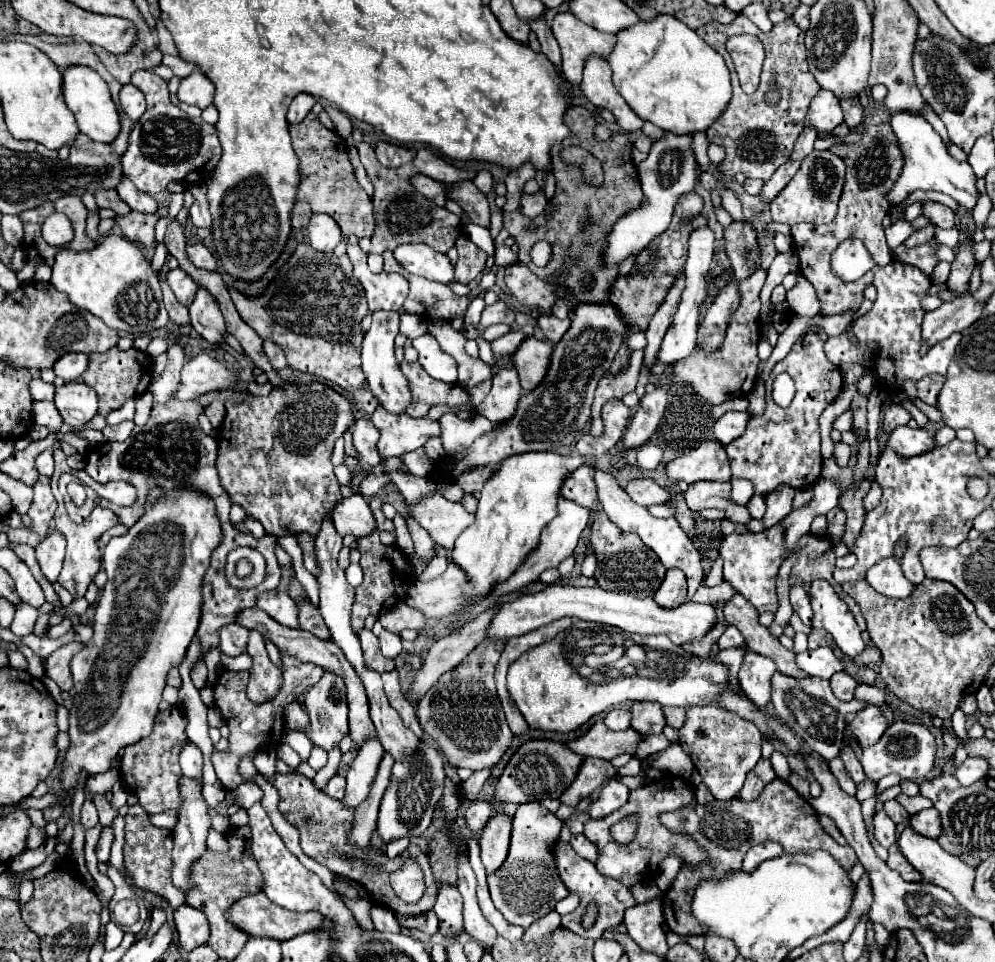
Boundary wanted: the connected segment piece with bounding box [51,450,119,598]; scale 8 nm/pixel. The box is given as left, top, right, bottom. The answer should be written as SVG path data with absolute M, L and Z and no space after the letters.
M57 450L57 452L55 452L55 474L51 476L51 488L53 488L53 494L55 494L57 504L59 504L59 506L57 506L57 512L55 512L55 528L57 528L57 532L63 534L63 538L67 540L65 564L63 564L63 570L61 570L61 576L59 576L57 582L59 582L65 590L69 590L73 598L83 598L85 592L87 592L87 586L93 582L95 574L97 574L99 568L101 568L101 550L99 550L97 540L101 538L101 534L103 534L105 530L109 530L111 526L115 526L119 520L117 520L117 516L115 516L111 510L107 510L107 508L95 508L95 510L89 514L87 520L83 520L81 524L75 524L75 522L69 518L69 514L67 514L67 510L65 510L65 504L63 504L63 498L61 498L59 490L57 490L57 480L59 480L59 476L61 476L63 472L67 472L67 470L69 470L69 466L67 466L67 462L65 462L65 454L63 454L61 450Z

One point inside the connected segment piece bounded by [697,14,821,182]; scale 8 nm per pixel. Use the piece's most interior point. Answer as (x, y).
(758, 138)

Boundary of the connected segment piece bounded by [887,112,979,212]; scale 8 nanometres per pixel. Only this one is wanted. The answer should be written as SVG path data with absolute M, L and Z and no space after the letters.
M897 112L891 118L891 128L895 130L895 134L899 138L899 146L905 156L905 166L903 166L903 172L901 172L895 188L887 194L887 200L891 204L899 204L907 198L907 194L911 194L917 188L919 190L937 190L937 192L949 194L953 200L957 200L963 208L967 208L971 212L979 198L979 190L977 190L977 176L975 176L973 168L969 166L969 162L955 160L947 152L947 146L943 144L941 136L933 130L933 126L923 116Z

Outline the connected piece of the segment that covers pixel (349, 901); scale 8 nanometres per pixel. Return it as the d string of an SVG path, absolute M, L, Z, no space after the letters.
M341 894L341 900L345 900L345 906L349 906L355 922L359 926L363 926L363 930L373 930L373 922L369 918L369 908L371 908L371 902L363 900L363 898L345 898Z

